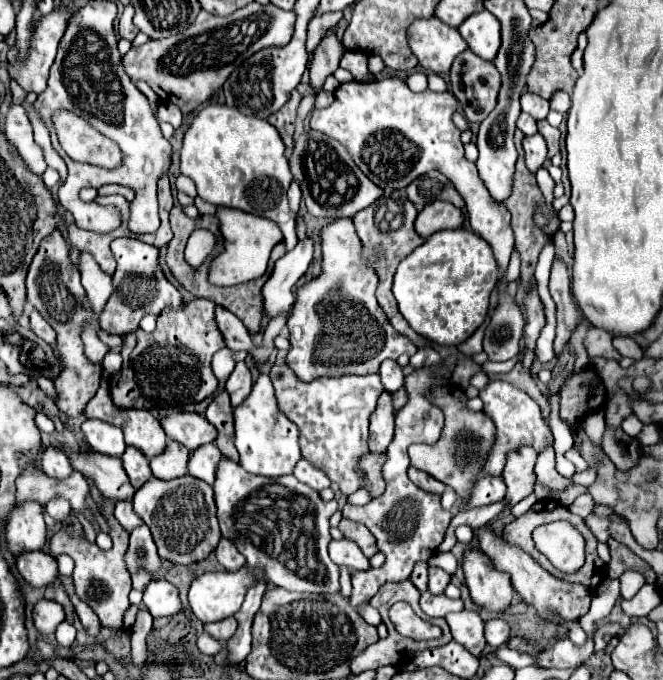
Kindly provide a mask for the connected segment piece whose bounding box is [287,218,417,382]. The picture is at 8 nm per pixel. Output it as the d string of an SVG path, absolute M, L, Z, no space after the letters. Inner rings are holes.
M349 218L333 220L321 230L321 240L323 272L297 290L297 300L287 320L291 332L287 366L299 380L311 382L321 376L373 374L387 358L397 360L403 352L413 356L417 346L389 324L375 300L379 278L363 260L363 246L353 222Z

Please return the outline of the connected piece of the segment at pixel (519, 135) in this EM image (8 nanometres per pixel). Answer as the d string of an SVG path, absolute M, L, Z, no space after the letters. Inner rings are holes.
M515 130L515 148L519 152L519 158L517 158L517 170L515 170L515 178L513 178L513 194L511 198L507 198L507 202L503 202L507 206L507 210L511 212L513 220L511 220L511 228L515 232L515 250L519 252L521 256L521 280L523 282L523 288L531 288L531 284L535 282L535 266L537 266L537 260L539 260L539 254L543 250L543 246L551 244L553 242L553 236L557 234L559 230L559 216L557 216L557 210L553 206L549 206L535 182L535 174L529 172L529 168L525 166L525 152L523 152L523 132L521 130ZM541 206L541 210L545 212L545 216L549 218L549 226L545 230L539 230L535 224L533 224L533 212L535 208Z

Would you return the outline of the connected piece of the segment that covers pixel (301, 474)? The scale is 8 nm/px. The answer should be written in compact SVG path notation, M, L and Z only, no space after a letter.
M299 460L297 462L297 466L295 466L295 472L293 472L303 484L307 484L307 486L311 486L313 490L323 490L323 488L327 488L329 484L331 484L331 480L329 480L329 476L321 470L321 468L317 468L317 466L311 466L311 462L309 460Z

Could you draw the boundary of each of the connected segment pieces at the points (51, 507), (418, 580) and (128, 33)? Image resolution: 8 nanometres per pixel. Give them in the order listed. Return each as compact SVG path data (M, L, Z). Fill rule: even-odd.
M55 496L55 498L45 506L45 510L47 510L55 520L65 520L65 518L69 516L69 512L71 512L71 506L69 506L69 502L67 502L63 496Z
M417 562L409 580L411 580L421 592L425 592L425 590L427 590L427 578L429 578L429 564L427 564L427 562Z
M125 6L119 20L119 36L125 40L133 40L139 34L139 28L133 24L133 6Z

